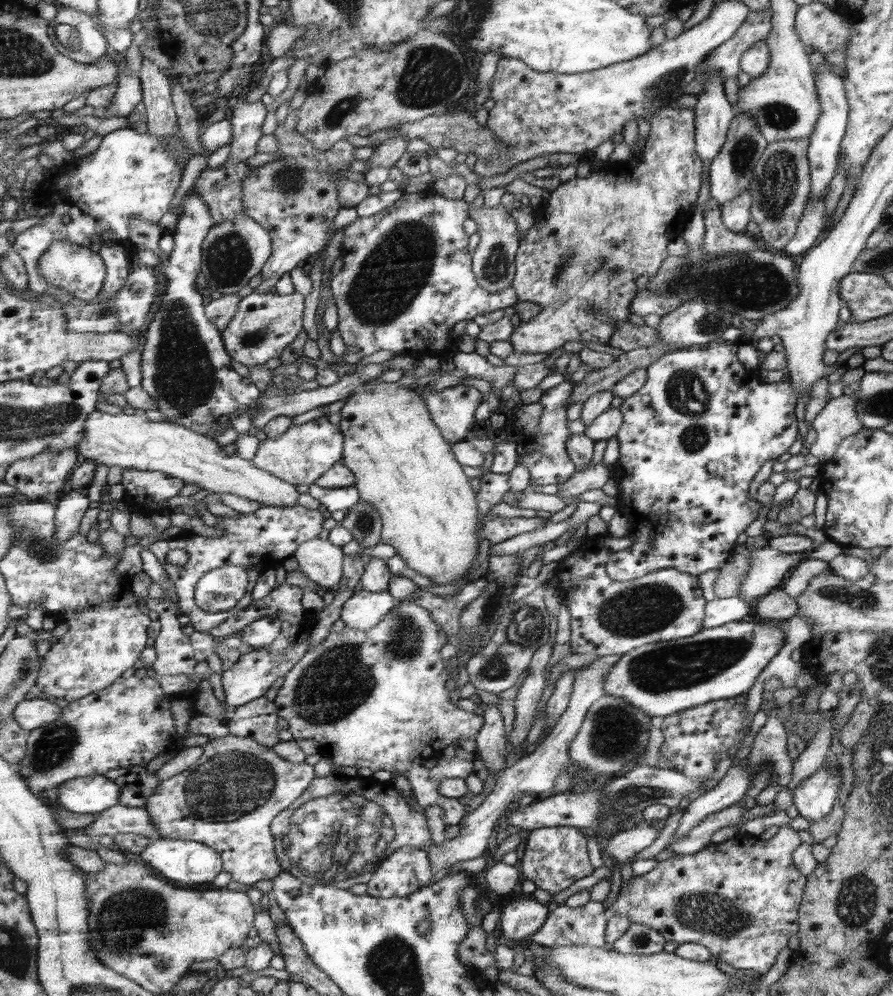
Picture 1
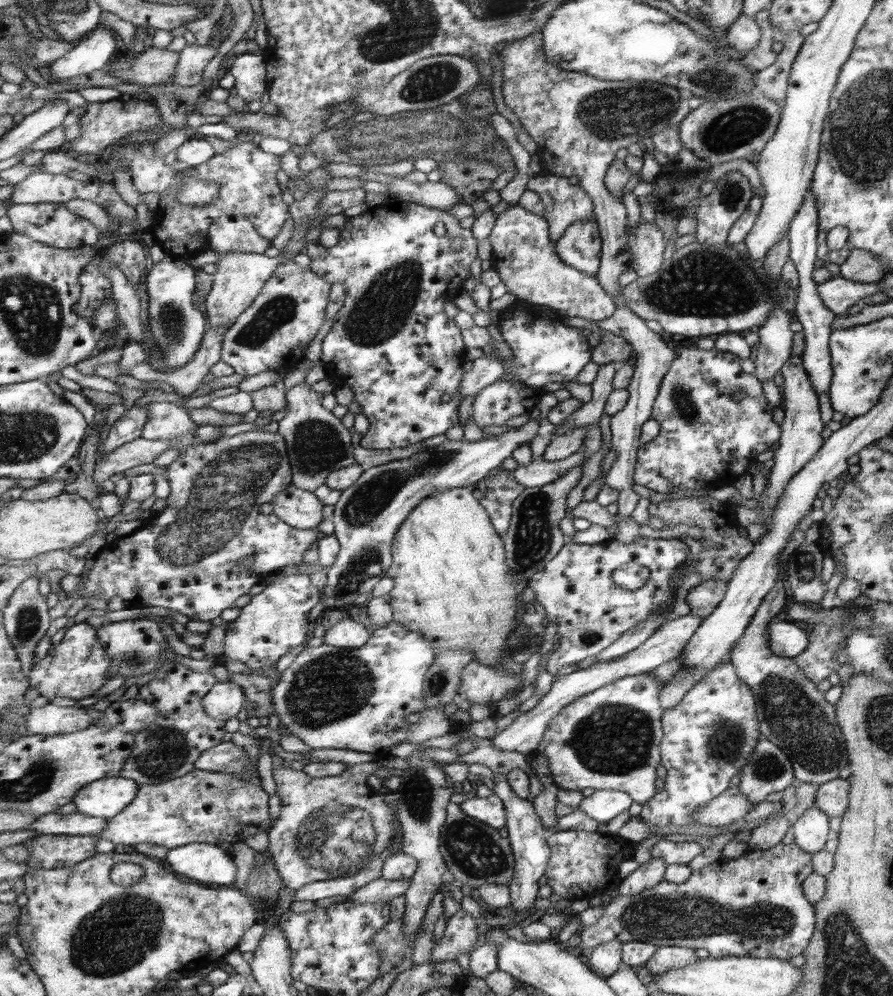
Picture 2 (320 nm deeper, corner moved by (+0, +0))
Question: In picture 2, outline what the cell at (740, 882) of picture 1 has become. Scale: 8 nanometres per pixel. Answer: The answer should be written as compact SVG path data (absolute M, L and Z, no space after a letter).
M781 842L780 844L777 844L768 850L763 850L762 852L746 850L738 859L732 859L730 861L720 857L717 862L707 865L700 870L693 870L689 879L684 883L672 884L667 880L663 880L660 884L657 884L652 888L647 888L646 890L643 890L638 894L633 894L632 896L616 894L607 906L602 908L604 913L594 926L583 926L580 929L577 938L580 940L581 947L575 952L580 957L586 959L591 953L592 948L597 948L597 946L603 942L620 941L623 943L634 940L636 942L648 942L654 944L654 946L681 946L694 950L697 948L705 948L708 950L709 956L712 958L736 956L752 958L781 958L782 960L788 961L790 958L794 958L794 956L804 953L804 949L808 946L815 931L815 908L814 905L806 899L802 886L804 879L813 872L813 864L811 863L812 857L813 855L799 848L795 842L790 844L784 844Z

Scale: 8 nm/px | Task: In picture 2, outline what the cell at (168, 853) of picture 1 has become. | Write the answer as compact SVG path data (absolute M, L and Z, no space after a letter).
M200 842L169 849L163 862L175 873L203 885L228 887L236 880L238 872L230 852L218 848L218 845Z

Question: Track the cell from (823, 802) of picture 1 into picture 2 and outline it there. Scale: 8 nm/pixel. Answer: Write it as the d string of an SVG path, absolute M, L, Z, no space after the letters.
M818 807L809 808L792 824L794 842L811 855L821 852L828 840L828 815Z

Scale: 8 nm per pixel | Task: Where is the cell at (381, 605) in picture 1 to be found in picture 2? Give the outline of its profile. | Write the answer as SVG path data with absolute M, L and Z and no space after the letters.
M348 616L347 620L344 619L326 630L326 635L323 638L325 644L329 646L360 649L366 645L366 642L369 642L371 637L363 623L355 622Z

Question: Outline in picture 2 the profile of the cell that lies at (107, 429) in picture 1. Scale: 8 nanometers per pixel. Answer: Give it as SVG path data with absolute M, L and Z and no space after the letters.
M291 484L279 492L271 504L278 518L298 530L317 528L322 520L332 520L332 516L322 513L325 503L317 495Z

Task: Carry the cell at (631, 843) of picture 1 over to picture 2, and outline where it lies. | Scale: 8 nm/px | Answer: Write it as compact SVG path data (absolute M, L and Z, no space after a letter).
M735 785L713 798L708 805L698 808L693 822L699 822L704 826L726 826L746 816L755 805Z

